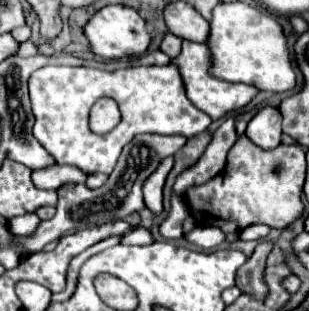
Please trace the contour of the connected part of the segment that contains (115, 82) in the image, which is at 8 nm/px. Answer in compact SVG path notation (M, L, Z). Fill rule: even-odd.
M129 66L118 71L100 71L89 67L42 67L30 75L30 103L34 113L34 137L54 157L58 165L74 165L86 175L106 173L116 167L116 159L126 143L140 133L164 133L194 137L208 129L212 119L196 109L184 93L184 85L176 67ZM98 97L112 97L122 113L120 123L104 135L96 135L88 127L88 107Z

